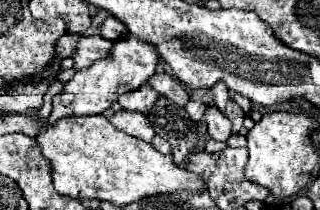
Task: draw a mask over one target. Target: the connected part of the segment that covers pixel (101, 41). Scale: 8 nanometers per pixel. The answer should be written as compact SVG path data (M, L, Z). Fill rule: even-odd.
M81 36L75 46L75 54L71 56L73 68L81 70L99 58L105 58L109 54L111 46L113 46L113 42L109 42L101 36Z

